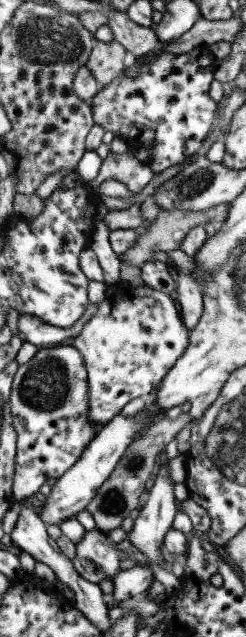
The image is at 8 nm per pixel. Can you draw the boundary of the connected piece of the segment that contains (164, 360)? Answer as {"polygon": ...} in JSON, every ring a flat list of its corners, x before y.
{"polygon":[[149,286,136,289,131,295,113,290,80,332,70,345,80,351,87,369,87,417,98,430,119,415,126,403,150,393,161,383,188,348,190,333,181,321,175,296]]}

